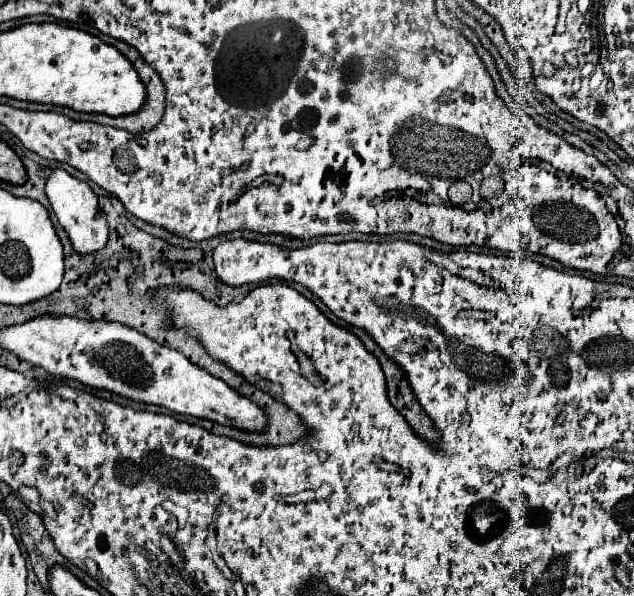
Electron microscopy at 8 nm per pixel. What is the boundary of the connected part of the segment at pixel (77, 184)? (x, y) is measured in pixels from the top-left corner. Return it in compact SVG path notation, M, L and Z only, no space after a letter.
M54 169L50 173L50 177L46 179L44 193L52 205L52 211L58 219L58 223L68 233L74 251L92 253L92 251L102 249L102 245L106 245L106 239L108 239L106 215L98 207L98 197L94 195L94 191L84 181L78 181L76 177L68 175L64 169Z

